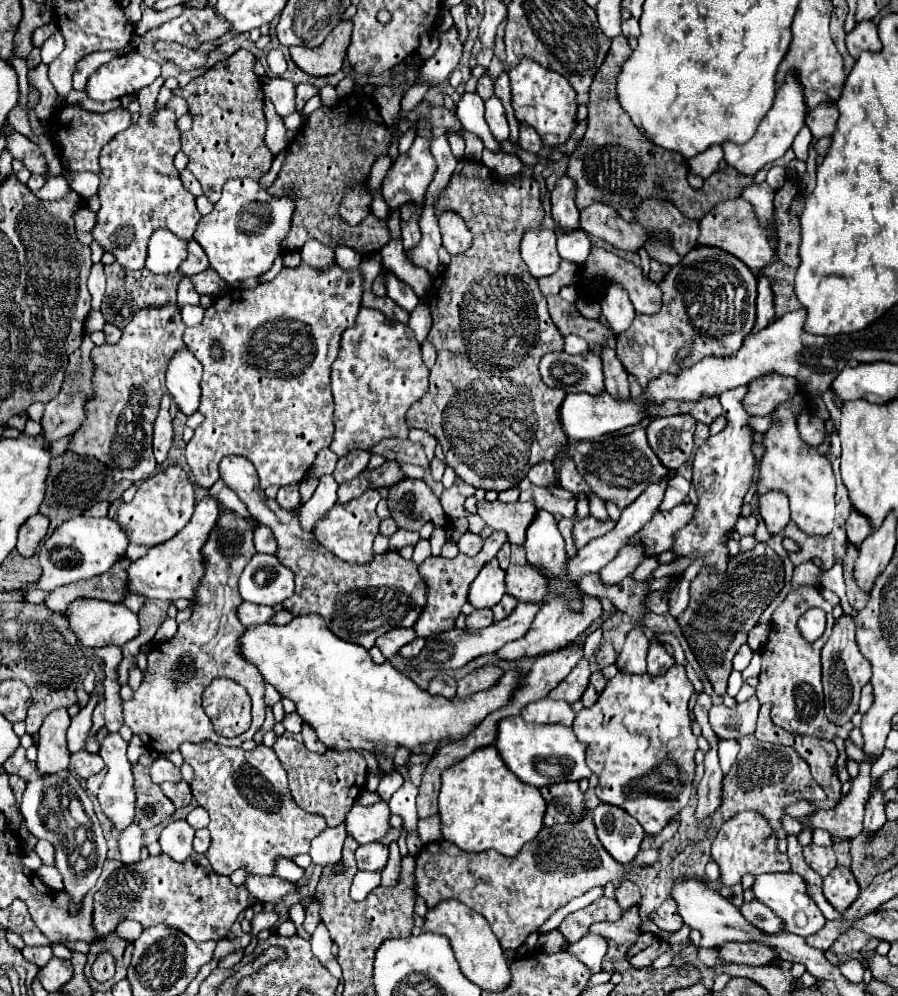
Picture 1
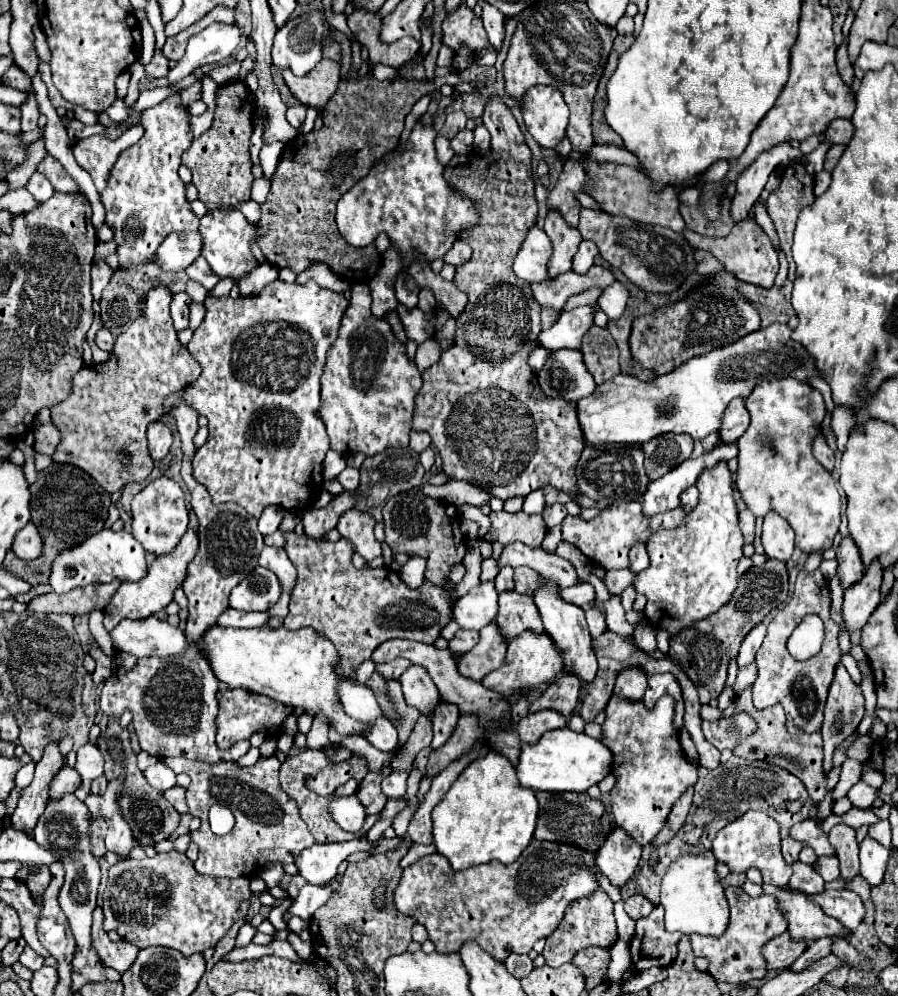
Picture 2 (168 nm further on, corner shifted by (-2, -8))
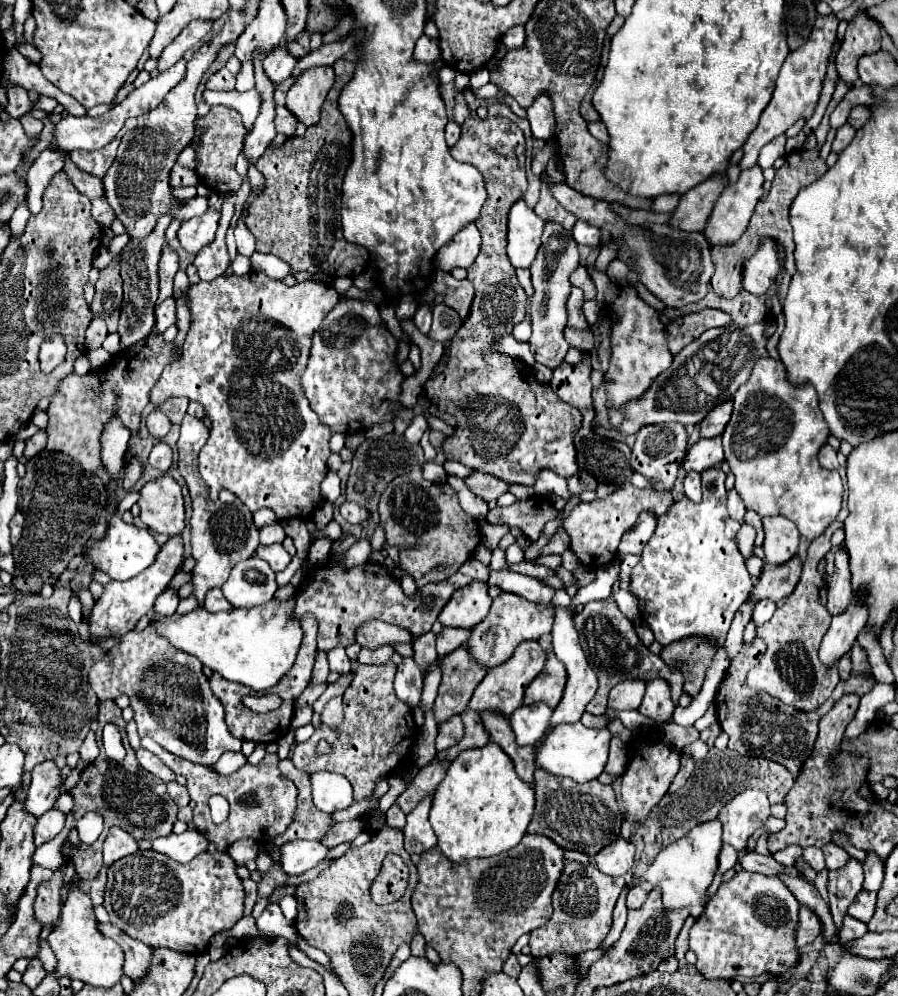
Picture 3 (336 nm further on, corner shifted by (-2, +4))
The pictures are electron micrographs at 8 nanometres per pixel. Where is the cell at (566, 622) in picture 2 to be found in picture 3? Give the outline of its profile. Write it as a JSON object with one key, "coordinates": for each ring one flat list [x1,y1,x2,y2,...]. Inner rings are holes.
{"coordinates":[[555,608,555,624,553,624,553,632,551,634,553,634,553,652,565,664,565,670,567,670,567,684,565,684,563,700,553,710,549,728,551,726,559,726,559,724,575,724,575,722,579,722,583,712,585,712,587,702,595,696,595,690,597,690,597,676,591,670,589,662,585,660,585,654,583,654,583,650,579,646,579,634,577,634,575,624,573,624,573,614,567,608]]}

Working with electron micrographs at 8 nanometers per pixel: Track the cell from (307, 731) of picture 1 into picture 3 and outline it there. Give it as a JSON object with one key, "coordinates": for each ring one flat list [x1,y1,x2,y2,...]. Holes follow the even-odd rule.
{"coordinates":[[349,672,349,674,345,674,345,676,341,676,337,682,333,682,333,684,329,684,327,686,327,690,321,694,321,698,313,704,313,710,315,712,323,712,323,706,331,700,331,698,335,698,335,696,341,696,345,690,347,690,347,686,351,684,351,678,353,678,353,672]]}

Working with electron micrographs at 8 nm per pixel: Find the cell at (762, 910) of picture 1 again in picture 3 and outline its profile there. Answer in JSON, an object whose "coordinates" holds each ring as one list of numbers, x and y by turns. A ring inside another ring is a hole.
{"coordinates":[[737,872,729,882,723,882,715,896,709,900,707,910,697,918,689,932,689,948,697,954,695,968,707,980,721,980,721,978,753,978,763,972,773,976,783,976,789,968,799,964,799,948,795,946,795,926,799,922,799,902,787,890,779,878,771,878,765,874,753,872]]}

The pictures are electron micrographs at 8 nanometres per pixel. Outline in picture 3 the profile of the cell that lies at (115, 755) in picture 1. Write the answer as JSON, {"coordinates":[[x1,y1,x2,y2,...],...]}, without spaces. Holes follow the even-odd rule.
{"coordinates":[[111,828,105,838,105,844,103,844,103,864,105,864,105,868,109,868,119,858,135,854,137,850,139,850,137,840,129,832,125,832,121,828]]}

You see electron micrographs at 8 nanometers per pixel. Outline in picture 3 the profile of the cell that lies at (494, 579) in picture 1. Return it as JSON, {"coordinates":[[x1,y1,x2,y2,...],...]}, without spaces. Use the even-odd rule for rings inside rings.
{"coordinates":[[471,582,469,586,457,590,437,620,447,628,473,628,489,612,491,598,487,588,487,582]]}

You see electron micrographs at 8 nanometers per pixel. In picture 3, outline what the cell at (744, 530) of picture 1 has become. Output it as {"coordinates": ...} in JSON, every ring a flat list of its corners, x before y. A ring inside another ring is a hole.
{"coordinates":[[729,490,729,502,727,502,727,510,729,510,729,516,737,522,743,522,743,516,745,516,745,504,743,500,739,498,737,490]]}

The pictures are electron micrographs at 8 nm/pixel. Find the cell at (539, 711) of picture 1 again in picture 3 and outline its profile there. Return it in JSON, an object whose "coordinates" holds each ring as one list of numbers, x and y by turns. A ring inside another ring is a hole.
{"coordinates":[[533,704,533,706,521,706,519,710,515,710,515,714,509,716,509,724,515,732,515,740,519,746,527,746,527,744,535,744,551,718,553,710,545,704]]}

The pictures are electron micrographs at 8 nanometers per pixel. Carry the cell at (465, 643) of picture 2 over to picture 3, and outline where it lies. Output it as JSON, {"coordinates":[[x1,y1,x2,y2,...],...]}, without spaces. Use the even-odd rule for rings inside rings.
{"coordinates":[[443,628,437,634,437,654,439,658,455,652,459,646,465,644,469,638,469,630,457,630,457,628]]}

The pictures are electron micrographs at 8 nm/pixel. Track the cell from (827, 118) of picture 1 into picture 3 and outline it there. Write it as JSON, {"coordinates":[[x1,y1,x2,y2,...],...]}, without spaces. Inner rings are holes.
{"coordinates":[[855,106,849,114,849,124,853,128,861,128,869,122,869,118,871,118,871,110,867,106]]}

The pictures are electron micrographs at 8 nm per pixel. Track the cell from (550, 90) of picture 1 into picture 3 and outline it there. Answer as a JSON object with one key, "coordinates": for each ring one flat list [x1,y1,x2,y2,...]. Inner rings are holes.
{"coordinates":[[541,94,535,104,527,110,529,114,529,124,531,124,531,132,535,138,539,140,551,140,553,132,555,132,555,116,553,116,553,106,547,94]]}

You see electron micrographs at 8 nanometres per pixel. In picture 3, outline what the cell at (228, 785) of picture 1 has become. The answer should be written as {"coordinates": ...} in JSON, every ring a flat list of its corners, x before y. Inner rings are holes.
{"coordinates":[[141,738,141,746,147,748,149,752,153,752,155,756,159,756,163,760,163,764,167,764,175,774,181,774,187,778,187,790,189,790,191,800,195,802,193,822,197,824,197,832,201,832,209,842,213,842,219,852,225,852,235,840,245,838,245,836,251,836,257,842,271,842,275,836,283,834,287,830,287,826,293,822,295,804,297,804,297,788,289,778,285,778,279,772,277,754,267,754,255,766,245,764,237,772,233,772,229,776,221,776,221,774,213,772,209,766,199,766,199,764,191,764,183,758,175,758,171,752,161,748,151,738],[213,794,221,794,229,802,229,816,221,824,211,822,209,796,213,796]]}

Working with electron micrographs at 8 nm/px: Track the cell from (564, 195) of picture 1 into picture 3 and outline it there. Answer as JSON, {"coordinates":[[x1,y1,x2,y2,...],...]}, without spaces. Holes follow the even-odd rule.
{"coordinates":[[549,222,543,232,543,244,539,248,539,254,529,268,531,282,535,288,533,296,529,298,529,314,531,314,531,328,533,328,533,334,529,338,529,348,535,362,549,368,561,366,569,350,569,344,563,338,563,330,567,326,565,302,571,292,569,276,577,266,579,266,579,252,577,252,577,242,571,238,571,232,563,230,559,224]]}

